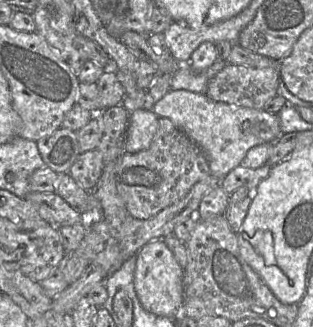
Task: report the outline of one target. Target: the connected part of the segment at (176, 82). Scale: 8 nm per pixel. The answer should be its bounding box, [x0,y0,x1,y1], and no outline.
[170,60,227,95]

